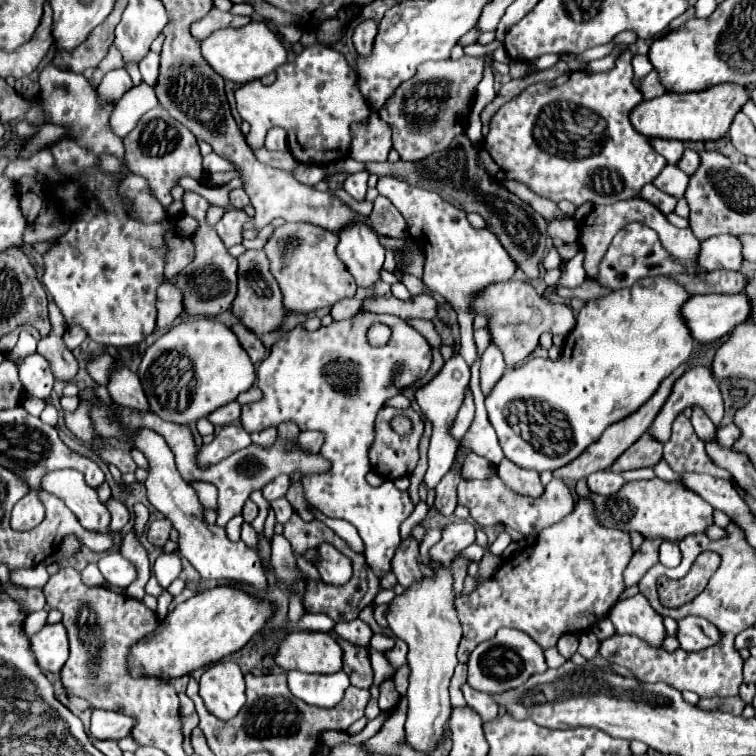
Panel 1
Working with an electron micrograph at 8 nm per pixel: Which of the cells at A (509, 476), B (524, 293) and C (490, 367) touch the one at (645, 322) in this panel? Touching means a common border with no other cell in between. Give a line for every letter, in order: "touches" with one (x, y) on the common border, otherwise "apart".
A: touches (519, 465)
B: touches (519, 364)
C: touches (496, 382)

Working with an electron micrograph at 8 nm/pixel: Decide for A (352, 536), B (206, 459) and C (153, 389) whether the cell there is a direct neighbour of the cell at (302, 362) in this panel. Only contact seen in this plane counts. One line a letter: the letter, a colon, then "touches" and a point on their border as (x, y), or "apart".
A: touches (344, 521)
B: touches (244, 429)
C: touches (256, 374)

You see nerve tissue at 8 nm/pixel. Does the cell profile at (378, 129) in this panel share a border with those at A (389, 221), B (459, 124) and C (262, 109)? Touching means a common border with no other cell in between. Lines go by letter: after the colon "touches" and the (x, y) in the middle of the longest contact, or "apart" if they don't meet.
A: apart
B: touches (390, 125)
C: touches (350, 130)

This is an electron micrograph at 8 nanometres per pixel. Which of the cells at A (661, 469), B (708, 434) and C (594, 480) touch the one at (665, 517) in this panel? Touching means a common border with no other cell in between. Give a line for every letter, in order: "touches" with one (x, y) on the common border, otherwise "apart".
A: touches (668, 481)
B: apart
C: touches (602, 494)

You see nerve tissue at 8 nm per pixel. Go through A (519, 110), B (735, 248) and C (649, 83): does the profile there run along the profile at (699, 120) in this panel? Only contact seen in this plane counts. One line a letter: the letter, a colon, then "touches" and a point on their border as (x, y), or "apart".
A: touches (631, 123)
B: apart
C: touches (655, 97)

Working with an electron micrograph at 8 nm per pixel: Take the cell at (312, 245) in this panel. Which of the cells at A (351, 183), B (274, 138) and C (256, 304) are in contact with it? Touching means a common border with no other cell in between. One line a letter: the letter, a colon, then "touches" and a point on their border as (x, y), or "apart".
A: apart
B: apart
C: touches (275, 279)

